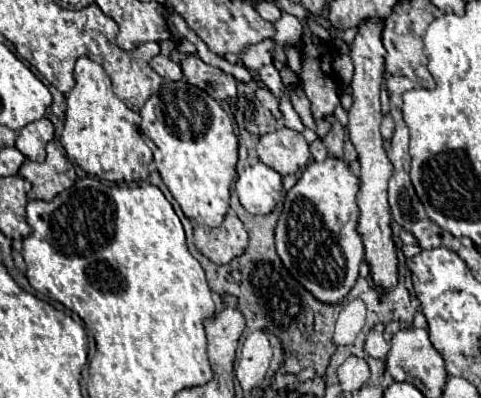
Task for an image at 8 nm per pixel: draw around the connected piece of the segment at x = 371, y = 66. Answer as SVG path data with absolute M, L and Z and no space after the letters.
M367 19L361 23L359 33L349 49L349 57L353 59L355 65L355 75L351 81L351 93L353 93L353 107L349 109L349 139L355 145L359 153L359 163L361 163L361 189L357 193L357 205L361 211L359 219L359 233L363 235L363 245L365 245L365 259L371 267L371 275L375 285L387 289L397 283L397 249L393 243L393 233L391 233L391 211L387 203L387 183L393 173L393 165L387 159L387 153L383 149L383 137L379 133L381 125L381 105L379 105L379 91L383 83L383 73L385 73L385 55L381 43L381 33L383 33L383 21L381 19Z

